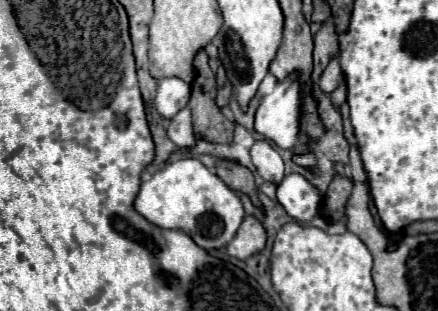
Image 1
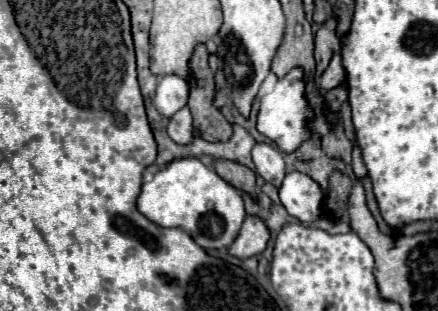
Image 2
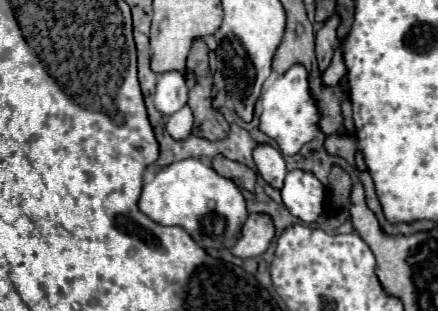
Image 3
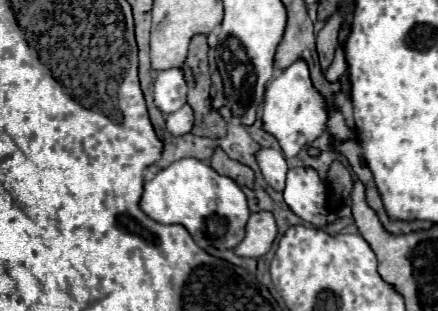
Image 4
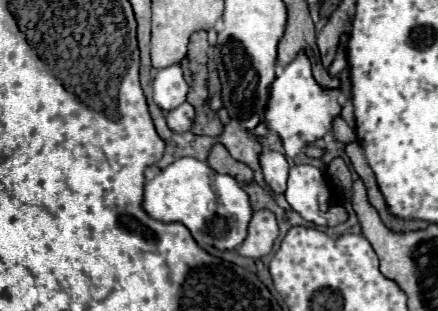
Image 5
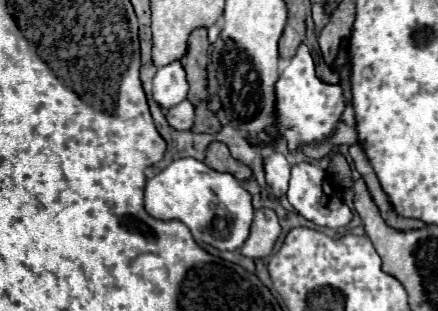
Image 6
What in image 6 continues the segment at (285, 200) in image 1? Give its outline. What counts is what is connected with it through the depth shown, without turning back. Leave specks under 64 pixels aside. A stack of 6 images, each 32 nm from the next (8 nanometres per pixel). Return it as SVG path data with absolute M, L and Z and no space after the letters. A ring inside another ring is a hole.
M302 162L302 164L292 166L292 178L290 178L290 188L288 188L286 196L300 216L304 216L306 220L310 220L318 226L340 228L340 226L346 226L354 216L350 206L344 200L340 200L342 194L338 190L334 194L334 186L326 178L326 172L314 164L310 164L310 162Z

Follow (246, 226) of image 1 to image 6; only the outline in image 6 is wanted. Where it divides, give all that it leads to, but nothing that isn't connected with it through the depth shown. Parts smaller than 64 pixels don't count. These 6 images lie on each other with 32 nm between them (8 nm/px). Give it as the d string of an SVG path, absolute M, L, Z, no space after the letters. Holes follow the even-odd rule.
M270 208L256 210L250 238L244 242L240 252L248 258L264 258L272 252L282 228L278 224L278 216Z

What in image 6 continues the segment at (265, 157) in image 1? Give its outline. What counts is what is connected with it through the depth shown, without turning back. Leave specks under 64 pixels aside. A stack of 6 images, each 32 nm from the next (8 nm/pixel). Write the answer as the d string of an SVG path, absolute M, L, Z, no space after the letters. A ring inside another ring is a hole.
M272 152L266 158L266 182L268 182L270 190L272 190L272 194L276 196L276 200L286 194L288 180L290 180L288 160L280 152Z

